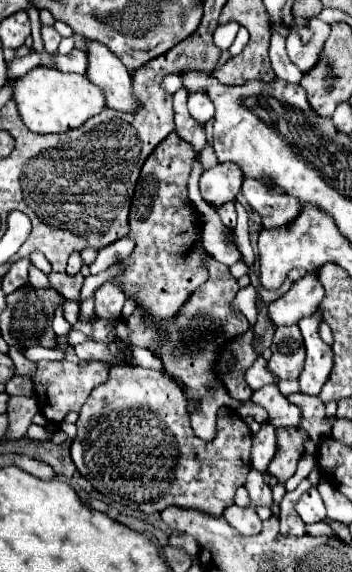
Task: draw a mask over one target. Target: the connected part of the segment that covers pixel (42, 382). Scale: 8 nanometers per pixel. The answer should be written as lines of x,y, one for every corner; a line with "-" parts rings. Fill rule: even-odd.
63,359
63,361
39,361
37,371
31,375
31,381
35,387
35,395
37,395
41,413
49,421
59,423
69,411
79,411
85,405
89,393
97,385
107,381
107,375
109,375
109,371
105,369
103,361
93,361
89,367
81,367
81,365
75,365
75,363

